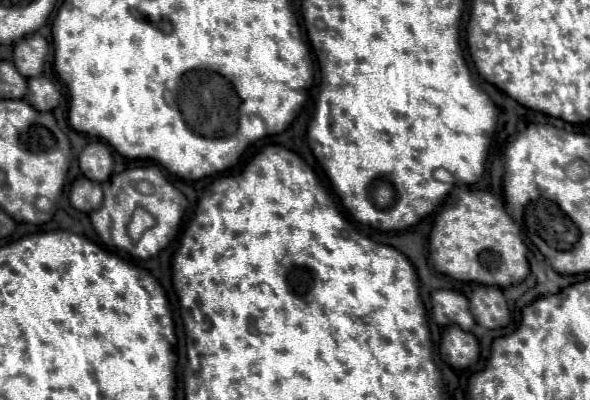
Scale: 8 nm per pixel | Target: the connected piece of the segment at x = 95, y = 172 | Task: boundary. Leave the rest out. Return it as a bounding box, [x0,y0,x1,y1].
[79,142,113,182]

